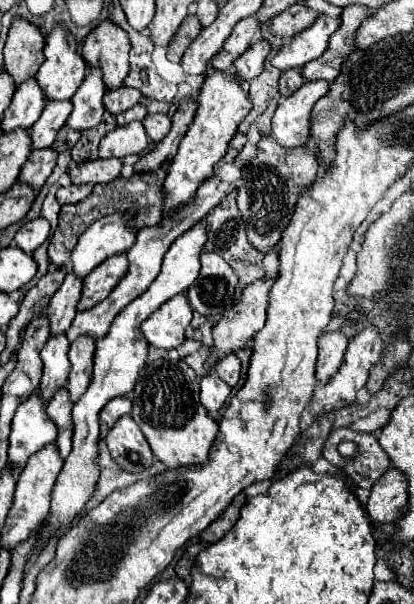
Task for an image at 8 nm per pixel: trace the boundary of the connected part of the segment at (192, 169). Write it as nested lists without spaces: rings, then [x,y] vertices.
[[[216,69],[206,71],[206,81],[198,93],[198,111],[168,167],[164,181],[164,217],[170,217],[180,207],[188,205],[194,199],[200,181],[214,175],[214,165],[224,157],[230,139],[238,131],[238,123],[250,113],[250,109],[252,103],[248,99],[248,93],[244,93],[234,75]]]

